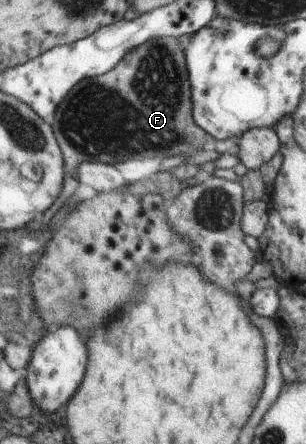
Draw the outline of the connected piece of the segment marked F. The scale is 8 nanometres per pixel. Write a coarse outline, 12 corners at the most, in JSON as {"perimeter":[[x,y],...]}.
{"perimeter":[[148,40],[50,121],[65,172],[191,156],[183,49]]}

